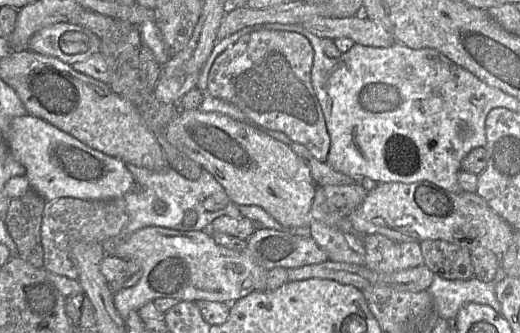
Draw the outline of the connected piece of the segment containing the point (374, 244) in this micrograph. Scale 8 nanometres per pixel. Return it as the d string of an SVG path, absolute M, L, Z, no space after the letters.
M382 234L362 236L365 248L363 266L379 273L413 268L424 264L420 242L398 242Z

